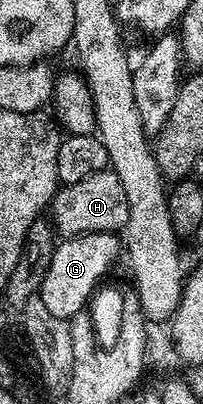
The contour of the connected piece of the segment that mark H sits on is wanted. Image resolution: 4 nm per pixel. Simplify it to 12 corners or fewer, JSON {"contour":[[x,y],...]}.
{"contour":[[112,168],[53,195],[62,239],[127,224],[127,196]]}

